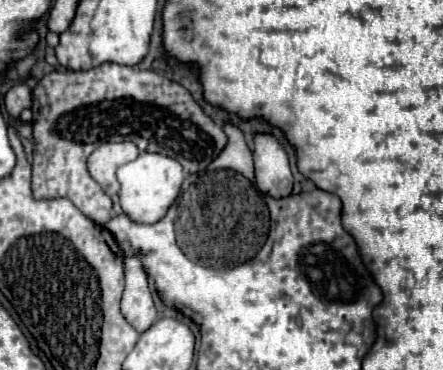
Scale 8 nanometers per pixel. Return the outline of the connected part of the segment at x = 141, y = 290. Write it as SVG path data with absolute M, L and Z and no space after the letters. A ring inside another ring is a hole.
M124 259L126 289L122 295L122 315L138 331L146 331L156 321L156 307L148 289L148 277L142 271L140 259Z

